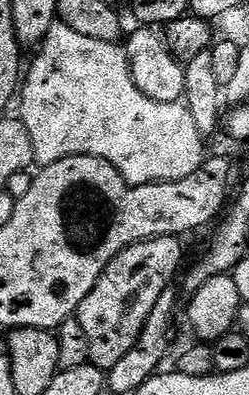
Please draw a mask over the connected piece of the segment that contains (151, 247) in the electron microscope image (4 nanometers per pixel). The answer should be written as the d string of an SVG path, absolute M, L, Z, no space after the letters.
M160 236L154 240L144 240L133 244L127 250L123 250L114 260L105 267L105 272L99 278L99 282L83 298L79 309L79 319L83 330L87 330L89 339L89 363L102 370L108 370L120 362L126 354L139 342L139 334L143 334L143 326L147 318L151 318L151 310L155 310L155 304L170 287L173 275L181 268L181 259L185 252L181 249L182 241L176 236Z

